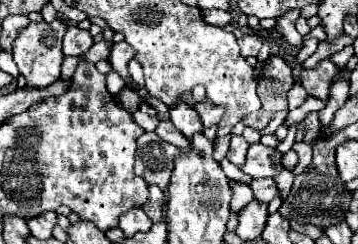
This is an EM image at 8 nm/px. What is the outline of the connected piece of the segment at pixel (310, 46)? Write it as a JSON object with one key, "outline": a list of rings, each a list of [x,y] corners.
{"outline":[[[314,37],[306,39],[304,47],[302,47],[302,49],[300,49],[300,53],[296,55],[296,61],[298,61],[298,63],[302,63],[306,57],[310,57],[310,55],[316,51],[316,47],[318,47],[318,39],[314,39]]]}

